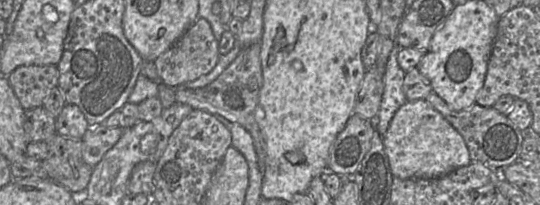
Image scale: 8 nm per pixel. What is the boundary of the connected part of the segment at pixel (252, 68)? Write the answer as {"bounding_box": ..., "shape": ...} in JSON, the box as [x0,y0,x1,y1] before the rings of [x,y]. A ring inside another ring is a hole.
{"bounding_box":[175,42,267,179],"shape":[[[261,42],[243,48],[233,62],[212,83],[198,89],[177,87],[175,88],[175,98],[176,102],[187,104],[194,110],[204,110],[212,115],[221,115],[230,122],[243,126],[253,138],[263,179],[267,158],[266,142],[255,118],[259,92],[262,87],[260,52]]]}

